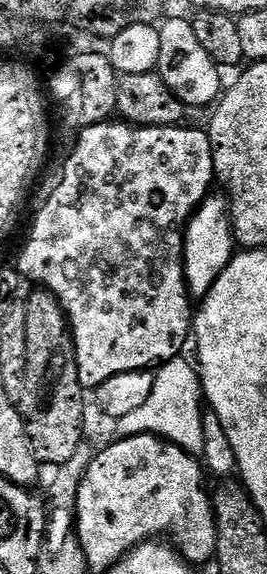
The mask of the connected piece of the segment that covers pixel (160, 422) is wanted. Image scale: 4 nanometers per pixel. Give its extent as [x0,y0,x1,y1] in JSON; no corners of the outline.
[119,355,204,454]

